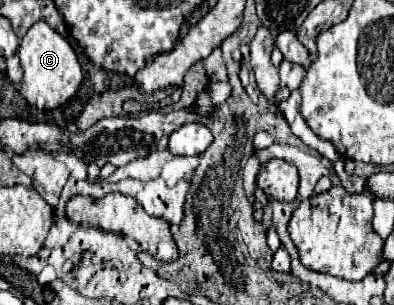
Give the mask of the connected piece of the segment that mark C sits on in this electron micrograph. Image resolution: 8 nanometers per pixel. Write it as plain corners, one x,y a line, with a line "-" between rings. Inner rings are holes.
35,22
27,30
27,34
21,38
19,44
19,58
23,68
23,82
19,92
27,100
27,104
35,106
37,110
59,108
63,102
73,98
83,84
83,70
75,50
47,22

